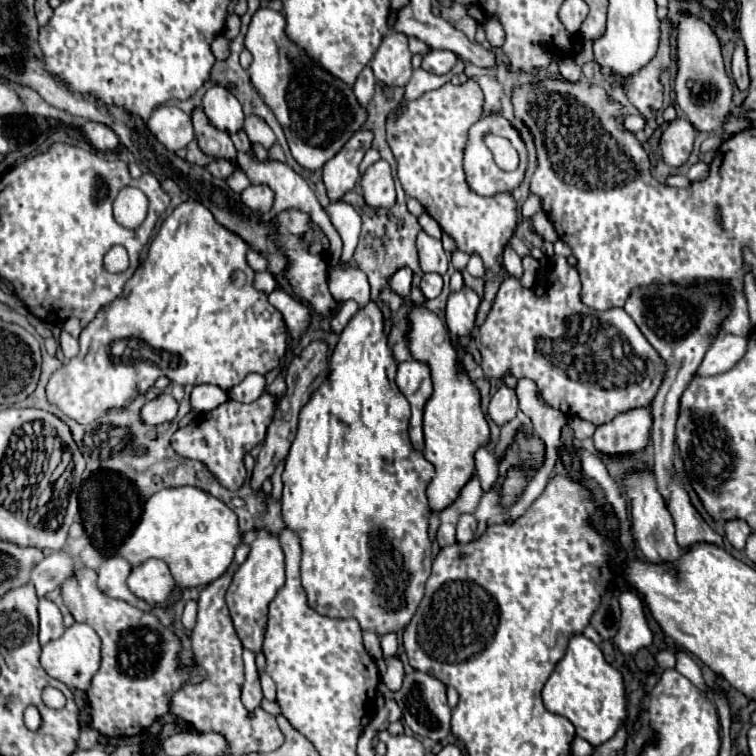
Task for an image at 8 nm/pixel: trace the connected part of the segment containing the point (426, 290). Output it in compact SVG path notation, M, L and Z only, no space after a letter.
M437 273L423 275L423 279L421 279L421 291L423 291L423 295L427 299L435 299L441 293L441 289L443 289L441 275L437 275Z

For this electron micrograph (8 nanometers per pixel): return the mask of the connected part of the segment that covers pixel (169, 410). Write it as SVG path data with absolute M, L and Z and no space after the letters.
M169 391L161 393L153 401L147 401L141 409L141 419L149 425L159 425L165 421L173 421L179 411L179 401L173 399Z

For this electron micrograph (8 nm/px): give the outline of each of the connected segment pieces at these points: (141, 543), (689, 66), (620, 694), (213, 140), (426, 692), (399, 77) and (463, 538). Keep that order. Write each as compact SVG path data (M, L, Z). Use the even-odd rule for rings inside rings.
M173 487L173 489L161 489L145 503L137 529L125 539L121 549L117 549L117 555L125 557L131 565L141 565L147 559L161 559L169 565L175 583L179 587L191 589L199 585L209 585L211 581L221 577L225 569L231 565L235 547L239 543L241 533L237 525L237 515L223 501L197 487Z
M689 11L679 13L677 23L677 75L673 83L675 101L685 111L687 119L697 127L697 131L719 131L725 115L731 111L733 79L729 79L719 37L709 29L707 21L693 17Z
M585 635L571 637L567 653L543 687L543 703L551 713L567 717L575 725L577 735L591 745L609 741L619 727L629 723L629 699L623 675L605 661L601 649Z
M195 107L191 117L193 117L195 137L199 141L201 151L207 155L213 155L213 157L225 157L225 159L235 161L237 151L235 151L229 135L221 133L219 129L213 129L213 125L209 125L209 117L205 117L205 111L201 107Z
M413 671L413 673L405 675L403 687L397 693L389 693L389 689L385 689L383 681L379 683L377 693L383 695L385 699L393 697L393 701L397 701L397 705L401 705L403 719L405 719L405 723L411 727L411 731L415 735L427 737L427 739L433 739L433 741L443 741L445 737L449 737L449 733L451 733L451 729L449 729L451 707L447 705L447 687L437 677L433 677L429 673Z
M403 33L385 35L371 61L371 69L375 73L375 79L383 81L385 85L405 87L413 73L407 35Z
M469 513L461 515L459 517L459 523L457 523L457 541L459 543L469 543L475 539L475 531L477 531L477 519Z

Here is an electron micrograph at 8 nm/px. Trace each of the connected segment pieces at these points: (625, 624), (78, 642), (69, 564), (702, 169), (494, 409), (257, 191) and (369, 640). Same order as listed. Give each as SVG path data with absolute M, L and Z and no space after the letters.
M623 591L619 595L619 605L621 605L621 625L619 633L613 637L613 643L625 655L631 655L637 649L651 645L653 633L645 619L643 601L635 591Z
M75 623L75 625L69 627L59 639L49 641L49 643L43 647L41 665L43 665L43 669L45 669L53 679L59 679L61 683L65 683L65 685L71 687L71 689L81 689L81 691L85 691L85 689L89 687L91 677L93 677L95 671L99 669L99 661L101 661L99 647L101 647L99 635L97 635L89 625Z
M65 551L49 553L31 571L31 583L35 585L39 597L45 597L47 593L51 593L69 577L73 577L73 557Z
M697 161L697 163L693 163L693 165L689 165L689 169L687 169L687 179L689 181L701 181L705 175L707 175L707 165L703 163L703 161Z
M503 385L503 387L499 387L497 393L491 397L487 415L489 415L489 419L495 421L497 425L505 425L507 421L515 419L517 411L519 411L519 407L517 407L515 391L511 391L507 385Z
M249 185L243 193L241 193L243 203L251 209L251 211L259 211L259 213L269 213L273 207L273 199L275 193L271 191L271 187L267 185Z
M365 631L365 633L363 633L363 645L365 645L365 651L367 651L373 659L379 659L379 657L381 657L381 645L379 645L379 639L377 639L375 633Z

